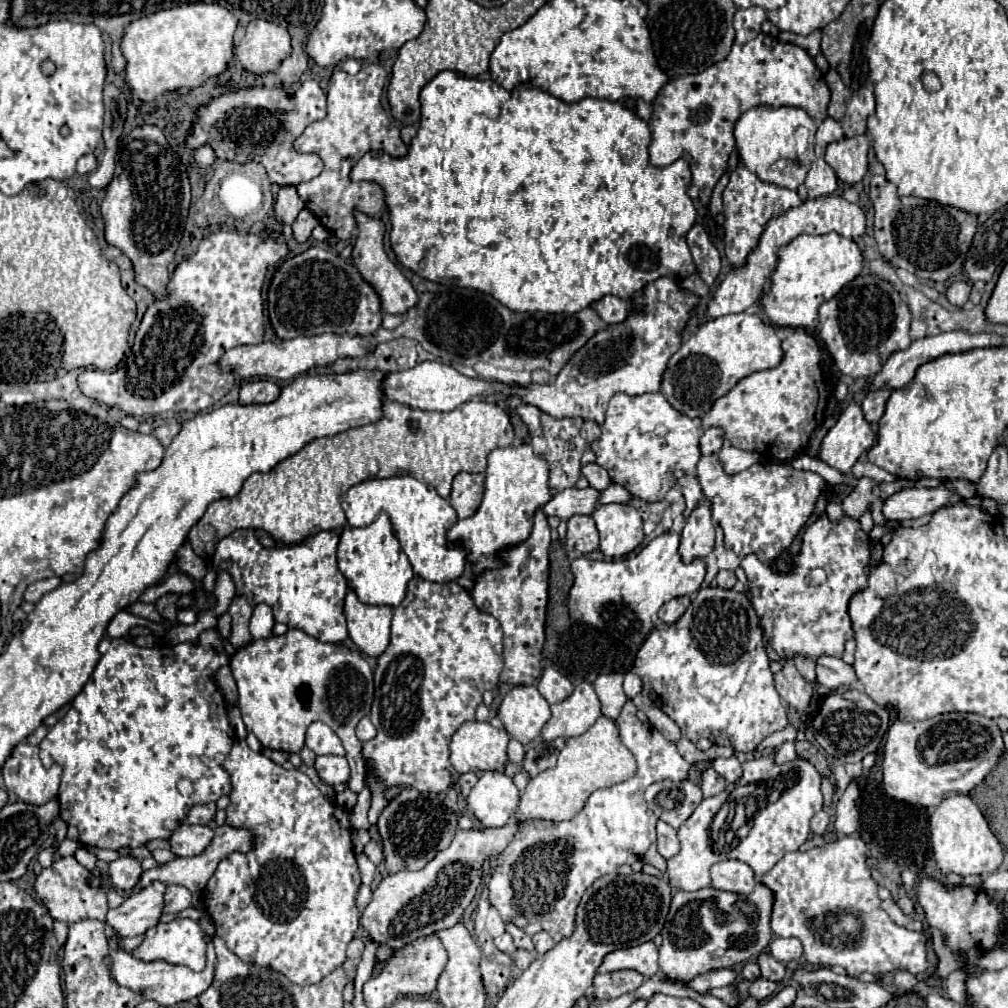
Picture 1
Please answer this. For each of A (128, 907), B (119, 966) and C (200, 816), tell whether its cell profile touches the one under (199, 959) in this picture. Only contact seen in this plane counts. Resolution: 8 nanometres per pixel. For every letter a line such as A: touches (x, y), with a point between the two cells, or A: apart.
A: touches (151, 927)
B: touches (174, 963)
C: apart

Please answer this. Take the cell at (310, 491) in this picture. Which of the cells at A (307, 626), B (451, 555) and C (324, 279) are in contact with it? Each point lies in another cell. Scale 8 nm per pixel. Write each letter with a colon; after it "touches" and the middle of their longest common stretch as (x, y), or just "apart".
A: touches (308, 537)
B: touches (387, 477)
C: apart

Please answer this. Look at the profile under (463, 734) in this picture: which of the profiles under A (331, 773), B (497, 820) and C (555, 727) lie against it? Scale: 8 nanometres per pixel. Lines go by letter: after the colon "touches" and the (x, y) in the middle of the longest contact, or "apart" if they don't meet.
A: apart
B: touches (495, 770)
C: apart

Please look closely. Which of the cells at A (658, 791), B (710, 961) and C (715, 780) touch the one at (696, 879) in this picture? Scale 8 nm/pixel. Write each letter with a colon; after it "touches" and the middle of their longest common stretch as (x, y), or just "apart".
A: touches (690, 814)
B: touches (692, 891)
C: touches (716, 794)

